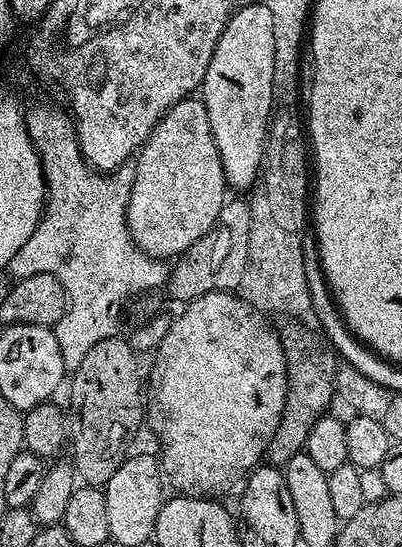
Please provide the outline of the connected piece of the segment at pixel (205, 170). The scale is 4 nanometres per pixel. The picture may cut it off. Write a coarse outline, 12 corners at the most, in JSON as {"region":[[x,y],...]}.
{"region":[[198,96],[139,150],[131,240],[175,259],[217,224],[229,186]]}

